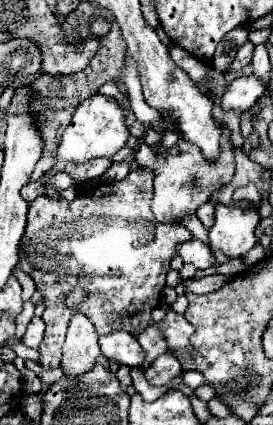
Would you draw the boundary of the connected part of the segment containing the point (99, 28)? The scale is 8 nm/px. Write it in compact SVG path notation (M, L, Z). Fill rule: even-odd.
M94 16L90 22L90 30L96 36L103 36L109 33L110 24L101 16Z

